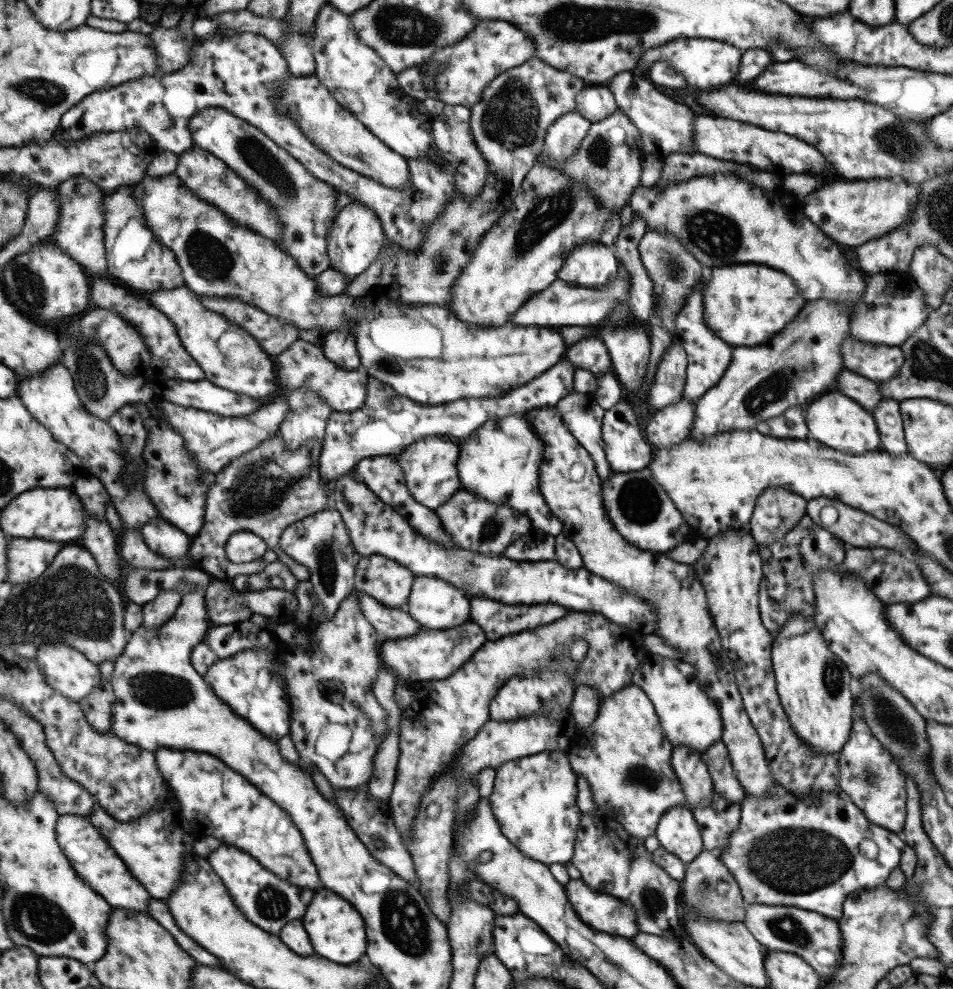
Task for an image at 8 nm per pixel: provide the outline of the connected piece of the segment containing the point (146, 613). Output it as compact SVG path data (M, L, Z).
M163 590L151 602L142 605L142 626L153 630L159 628L164 622L167 622L179 601L181 600L178 590Z

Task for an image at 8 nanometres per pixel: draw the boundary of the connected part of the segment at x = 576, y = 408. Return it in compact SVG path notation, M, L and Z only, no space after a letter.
M573 392L555 404L567 432L577 440L594 462L601 482L612 471L607 464L600 438L600 425L604 411L597 405L591 393Z

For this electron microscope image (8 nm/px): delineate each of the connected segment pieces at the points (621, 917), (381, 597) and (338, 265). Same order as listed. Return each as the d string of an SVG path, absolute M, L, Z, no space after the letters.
M580 879L569 880L564 893L579 921L593 930L631 938L638 933L635 913L618 898L588 888Z
M372 554L358 558L353 586L388 607L404 608L414 577L398 562Z
M355 202L345 205L334 216L326 239L328 268L338 270L349 280L361 274L375 260L385 241L377 215L366 205Z

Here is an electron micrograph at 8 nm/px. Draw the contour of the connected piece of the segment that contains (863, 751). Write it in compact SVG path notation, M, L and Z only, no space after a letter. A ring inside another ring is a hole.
M852 721L849 738L837 753L836 759L840 795L848 798L869 822L899 835L906 813L904 773L888 750L873 736L865 721Z

